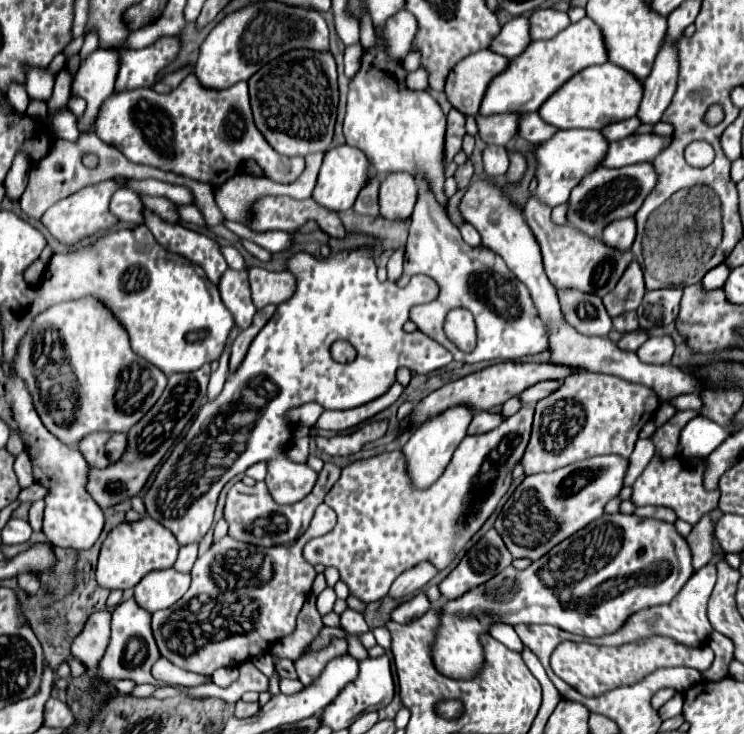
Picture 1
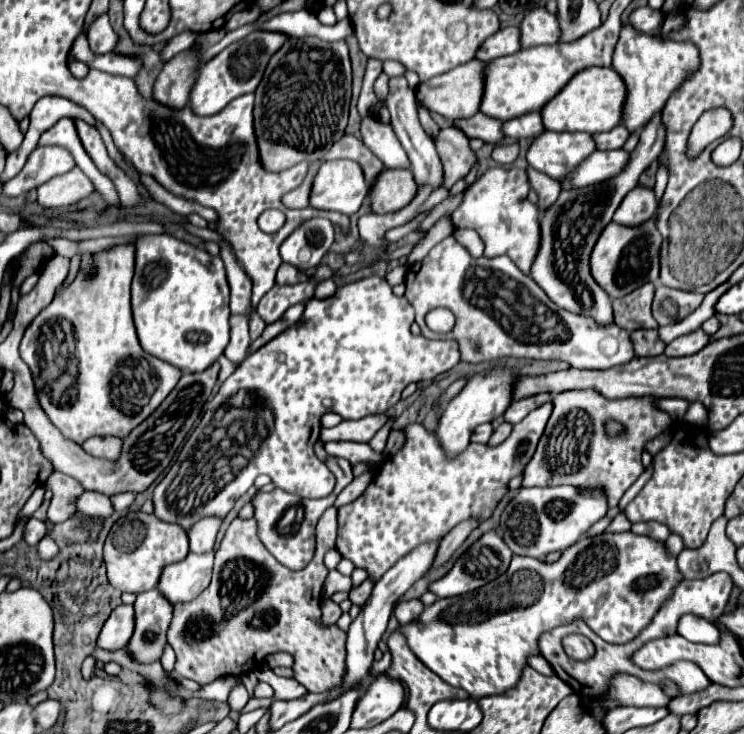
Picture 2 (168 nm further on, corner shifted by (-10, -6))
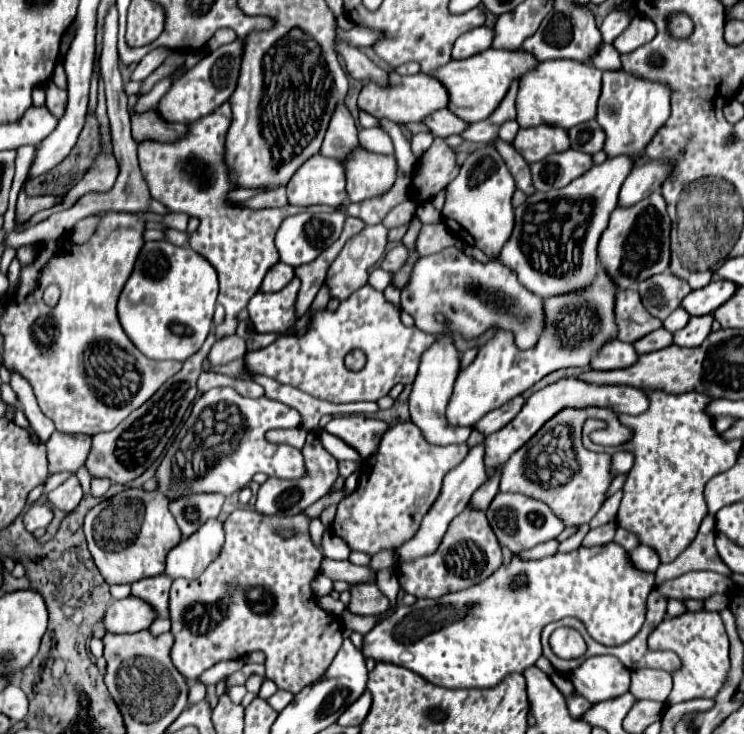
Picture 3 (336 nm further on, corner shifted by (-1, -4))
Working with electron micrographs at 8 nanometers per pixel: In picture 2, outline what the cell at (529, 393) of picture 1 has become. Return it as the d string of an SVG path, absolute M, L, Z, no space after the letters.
M536 394L536 396L530 396L530 398L522 398L522 400L514 400L510 404L510 408L504 412L504 420L508 424L518 424L526 414L530 414L532 410L536 410L538 406L542 406L546 400L550 400L552 396L550 394Z

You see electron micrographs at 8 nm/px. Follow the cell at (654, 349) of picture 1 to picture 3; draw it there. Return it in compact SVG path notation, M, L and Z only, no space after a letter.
M707 314L707 316L693 316L685 328L681 328L679 332L673 334L673 344L675 346L685 346L685 348L699 346L709 336L711 322L713 322L711 314Z

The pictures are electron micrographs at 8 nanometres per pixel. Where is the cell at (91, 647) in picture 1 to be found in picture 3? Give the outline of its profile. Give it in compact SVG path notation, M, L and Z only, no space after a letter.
M129 596L125 600L115 600L109 604L103 626L111 634L133 634L151 626L155 612L143 600Z

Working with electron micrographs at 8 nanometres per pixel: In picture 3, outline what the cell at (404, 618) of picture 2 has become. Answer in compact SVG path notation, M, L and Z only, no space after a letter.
M365 582L365 584L355 584L351 586L351 602L349 610L353 614L361 616L377 616L383 614L391 608L389 598L377 588L375 582Z

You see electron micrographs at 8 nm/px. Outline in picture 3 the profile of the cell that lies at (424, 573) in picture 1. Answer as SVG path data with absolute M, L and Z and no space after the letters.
M495 470L495 472L489 476L489 480L485 482L485 486L481 486L481 488L471 496L469 508L471 508L471 510L481 510L481 512L485 512L497 492L499 492L499 470Z

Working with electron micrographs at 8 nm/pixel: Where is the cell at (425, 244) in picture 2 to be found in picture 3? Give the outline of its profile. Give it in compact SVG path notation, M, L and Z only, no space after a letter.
M431 200L425 202L425 204L421 204L421 206L417 208L417 216L419 216L419 220L421 220L423 224L441 224L441 222L443 222L443 220L441 220L441 212L433 206Z

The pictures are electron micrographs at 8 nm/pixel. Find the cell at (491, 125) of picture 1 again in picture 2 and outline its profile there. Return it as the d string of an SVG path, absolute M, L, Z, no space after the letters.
M478 112L472 118L464 118L464 120L454 120L454 126L464 132L468 138L480 138L484 142L498 142L502 140L502 122L494 120L482 112Z

